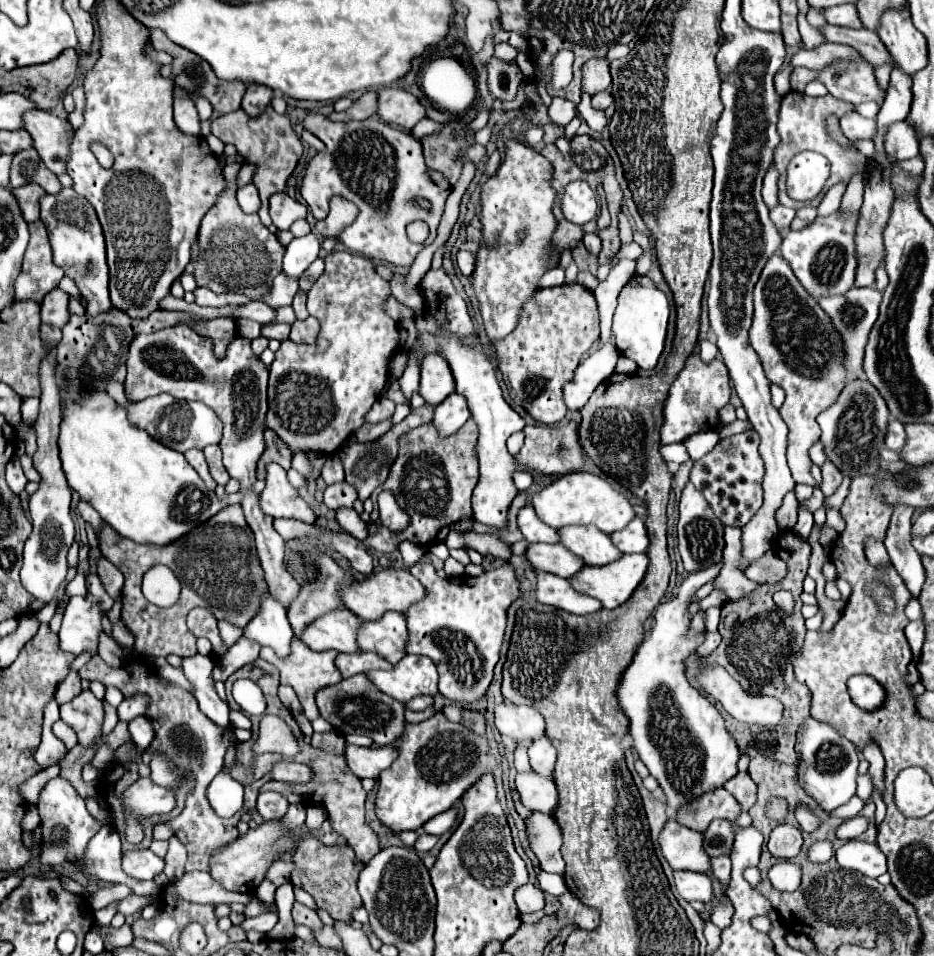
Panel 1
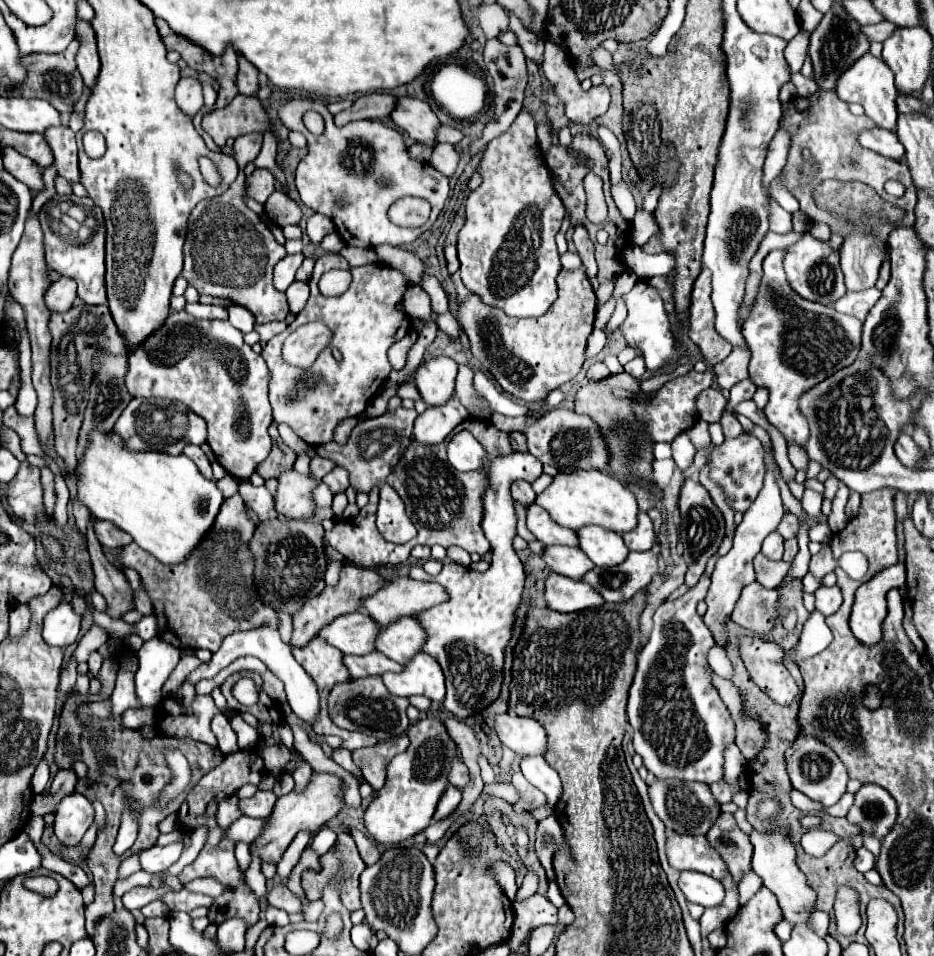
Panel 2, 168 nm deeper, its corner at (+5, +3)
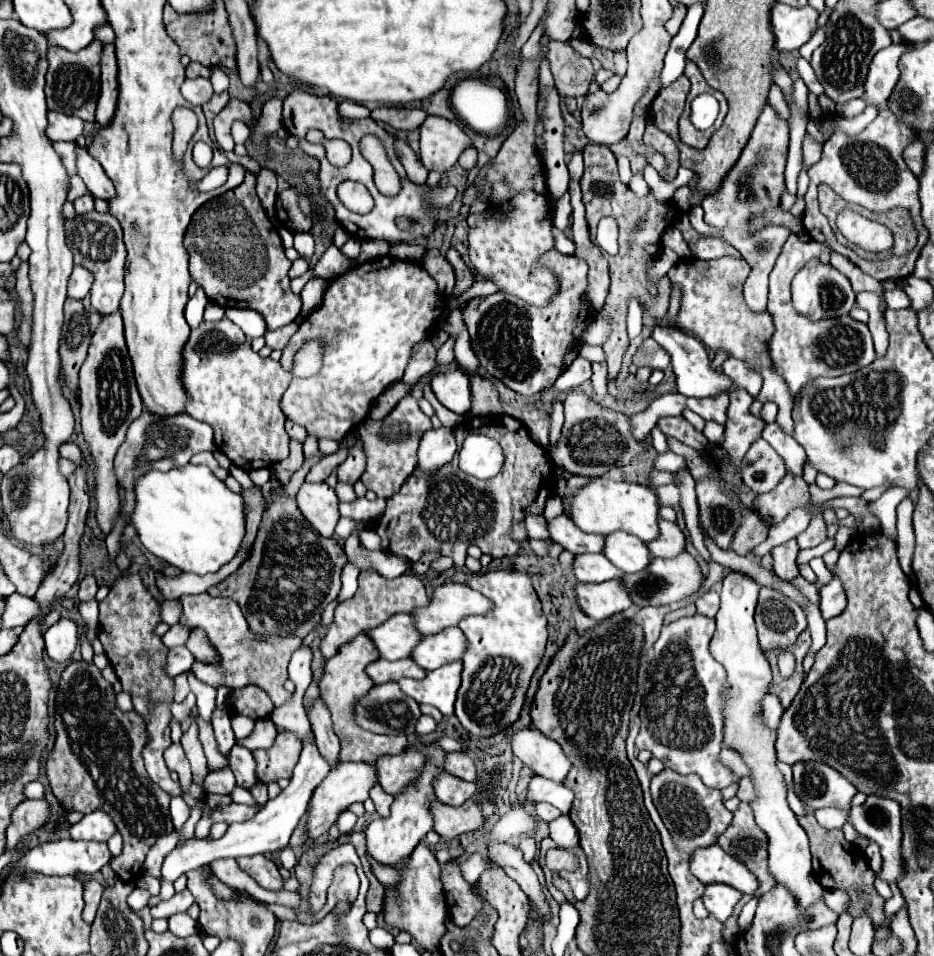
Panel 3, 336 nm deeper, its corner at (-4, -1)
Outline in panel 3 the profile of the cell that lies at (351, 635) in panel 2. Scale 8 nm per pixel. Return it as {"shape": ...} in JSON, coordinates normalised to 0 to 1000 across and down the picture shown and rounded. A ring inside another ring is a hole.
{"shape":[[[422,642],[411,653],[396,657],[392,665],[398,669],[407,688],[411,690],[428,690],[437,688],[441,678],[448,674],[448,659],[439,651],[437,642]]]}

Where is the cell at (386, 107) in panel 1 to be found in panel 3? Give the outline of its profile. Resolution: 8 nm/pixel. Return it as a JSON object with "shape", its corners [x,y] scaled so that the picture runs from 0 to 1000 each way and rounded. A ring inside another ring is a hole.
{"shape":[[[458,121],[448,136],[450,165],[458,178],[478,180],[488,172],[495,157],[505,151],[488,128],[482,128],[473,121]]]}

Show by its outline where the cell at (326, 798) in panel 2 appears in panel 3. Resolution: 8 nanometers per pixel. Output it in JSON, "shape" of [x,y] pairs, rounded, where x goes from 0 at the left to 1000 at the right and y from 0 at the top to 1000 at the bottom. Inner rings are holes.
{"shape":[[[362,797],[358,801],[358,805],[351,808],[351,812],[345,816],[345,820],[336,826],[334,835],[332,835],[332,845],[328,851],[328,872],[332,879],[340,879],[343,874],[347,874],[353,864],[362,858],[364,849],[373,847],[375,841],[379,839],[390,839],[394,835],[394,826],[400,822],[403,818],[403,810],[400,810],[400,801],[398,799],[377,799],[377,797]]]}

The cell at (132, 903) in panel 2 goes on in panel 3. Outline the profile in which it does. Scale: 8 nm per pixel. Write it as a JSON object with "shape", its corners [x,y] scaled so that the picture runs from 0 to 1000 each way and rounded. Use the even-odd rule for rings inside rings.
{"shape":[[[143,929],[143,931],[141,931],[141,935],[137,937],[137,948],[139,948],[143,954],[148,954],[148,952],[152,952],[152,950],[156,950],[156,948],[158,948],[161,937],[163,937],[163,935],[161,935],[158,931]]]}

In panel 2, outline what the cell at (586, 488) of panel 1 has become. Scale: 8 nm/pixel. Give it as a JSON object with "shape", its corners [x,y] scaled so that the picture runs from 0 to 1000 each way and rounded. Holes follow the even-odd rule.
{"shape":[[[616,492],[611,496],[596,496],[592,506],[584,515],[579,515],[573,525],[581,529],[599,550],[613,554],[639,548],[643,552],[667,559],[682,550],[684,531],[680,517],[661,500],[641,492]]]}

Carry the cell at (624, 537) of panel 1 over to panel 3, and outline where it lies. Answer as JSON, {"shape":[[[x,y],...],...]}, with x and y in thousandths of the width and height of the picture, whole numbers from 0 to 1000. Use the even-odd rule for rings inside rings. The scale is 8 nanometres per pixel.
{"shape":[[[711,542],[704,544],[707,550],[707,561],[702,565],[698,565],[694,571],[698,582],[707,582],[707,584],[722,584],[722,579],[728,579],[734,571],[734,563],[730,559],[730,554],[726,552],[726,548],[715,546]]]}

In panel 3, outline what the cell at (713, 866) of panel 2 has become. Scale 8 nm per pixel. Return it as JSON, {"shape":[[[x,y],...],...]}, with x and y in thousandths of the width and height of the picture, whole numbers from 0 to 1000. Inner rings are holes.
{"shape":[[[769,883],[743,889],[743,893],[739,895],[739,912],[752,925],[773,923],[797,935],[807,935],[807,931],[812,929],[807,914],[794,902],[777,893]]]}

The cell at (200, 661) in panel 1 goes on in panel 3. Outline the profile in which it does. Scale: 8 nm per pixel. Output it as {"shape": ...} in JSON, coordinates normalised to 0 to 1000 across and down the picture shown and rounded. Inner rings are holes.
{"shape":[[[253,778],[246,785],[244,795],[246,795],[246,805],[253,812],[253,822],[270,824],[276,818],[276,814],[274,814],[274,797],[272,797],[270,787],[266,782]]]}

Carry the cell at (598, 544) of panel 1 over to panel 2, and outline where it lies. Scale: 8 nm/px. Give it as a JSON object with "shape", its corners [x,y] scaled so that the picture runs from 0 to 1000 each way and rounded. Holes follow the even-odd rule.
{"shape":[[[626,550],[618,554],[620,573],[637,588],[637,592],[661,592],[669,588],[673,573],[667,567],[667,561],[641,550]]]}

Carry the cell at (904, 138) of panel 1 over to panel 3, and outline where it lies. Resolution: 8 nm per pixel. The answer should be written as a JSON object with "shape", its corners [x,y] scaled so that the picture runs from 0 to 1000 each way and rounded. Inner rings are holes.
{"shape":[[[955,46],[936,59],[925,86],[925,105],[929,109],[940,111],[942,115],[951,113],[951,103],[964,84],[961,63],[966,54],[972,52],[972,48],[974,46]]]}

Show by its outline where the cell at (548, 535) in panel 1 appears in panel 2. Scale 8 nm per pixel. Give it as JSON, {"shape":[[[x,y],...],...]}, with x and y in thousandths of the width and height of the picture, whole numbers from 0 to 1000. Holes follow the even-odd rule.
{"shape":[[[569,527],[564,531],[564,552],[575,561],[575,565],[588,569],[605,569],[605,571],[618,571],[618,556],[596,550],[596,546],[592,546],[588,542],[588,538],[575,529]]]}

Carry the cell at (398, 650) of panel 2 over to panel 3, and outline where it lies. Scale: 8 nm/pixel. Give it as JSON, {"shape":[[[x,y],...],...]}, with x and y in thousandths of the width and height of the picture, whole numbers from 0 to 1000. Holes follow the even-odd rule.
{"shape":[[[478,657],[469,663],[452,665],[439,688],[454,701],[467,701],[482,690],[493,690],[495,680],[499,680],[499,667],[495,659]]]}

